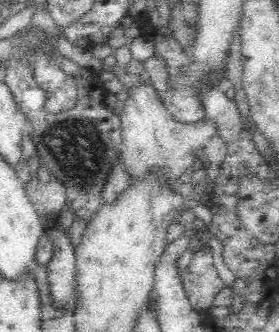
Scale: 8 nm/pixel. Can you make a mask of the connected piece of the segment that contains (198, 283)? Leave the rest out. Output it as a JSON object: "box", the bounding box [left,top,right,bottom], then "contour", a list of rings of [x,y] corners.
{"box":[182,247,226,313],"contour":[[[211,247],[201,248],[182,275],[190,305],[203,313],[208,312],[216,294],[226,286],[214,267],[212,254]]]}

